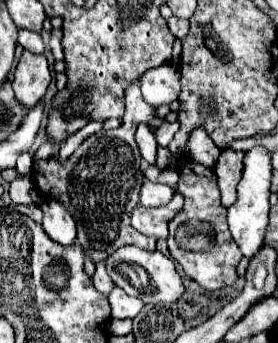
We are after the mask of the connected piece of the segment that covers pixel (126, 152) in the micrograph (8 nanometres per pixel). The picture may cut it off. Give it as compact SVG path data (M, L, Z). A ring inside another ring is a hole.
M128 100L124 122L122 122L120 128L100 130L100 132L92 134L90 138L84 140L84 144L64 164L58 164L54 158L48 158L48 160L42 160L34 166L32 178L34 178L36 188L40 190L42 196L58 198L64 204L64 208L70 210L70 214L76 220L76 226L78 226L76 240L84 248L86 256L90 256L94 262L106 260L116 248L126 246L126 244L134 244L134 246L144 248L144 250L154 250L154 246L156 246L156 238L144 236L130 226L130 212L138 204L138 192L140 192L142 178L144 178L142 170L140 170L142 156L140 156L138 144L134 140L134 132L138 128L140 120L154 120L154 118L156 118L156 106L148 106L144 100L142 102L140 100Z

